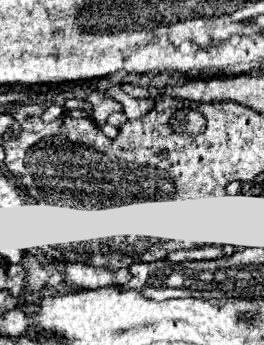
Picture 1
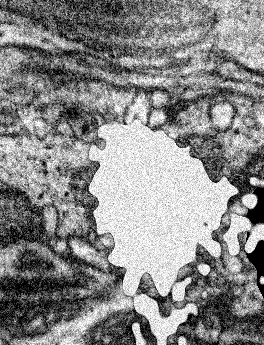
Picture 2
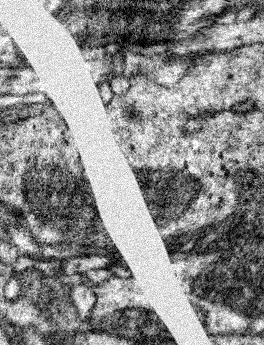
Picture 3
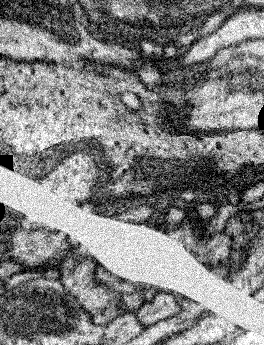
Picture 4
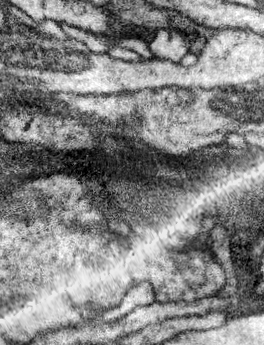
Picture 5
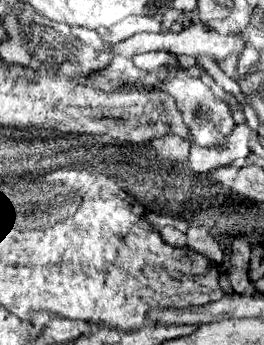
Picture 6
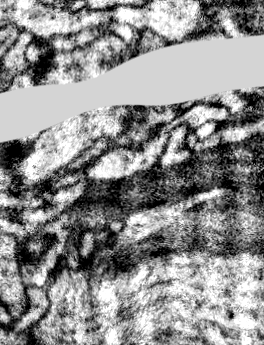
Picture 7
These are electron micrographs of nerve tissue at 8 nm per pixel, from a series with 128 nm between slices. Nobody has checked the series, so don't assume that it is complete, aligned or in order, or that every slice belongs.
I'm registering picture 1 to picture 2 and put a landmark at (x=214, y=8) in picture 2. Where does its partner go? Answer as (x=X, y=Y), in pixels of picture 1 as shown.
(x=31, y=14)

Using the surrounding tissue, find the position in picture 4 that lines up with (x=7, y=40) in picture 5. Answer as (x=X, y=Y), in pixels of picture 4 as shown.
(x=14, y=0)

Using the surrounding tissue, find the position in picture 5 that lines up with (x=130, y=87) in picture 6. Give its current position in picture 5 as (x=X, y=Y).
(x=122, y=92)

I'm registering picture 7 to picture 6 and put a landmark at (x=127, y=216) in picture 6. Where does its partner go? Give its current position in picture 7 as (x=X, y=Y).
(x=131, y=241)

